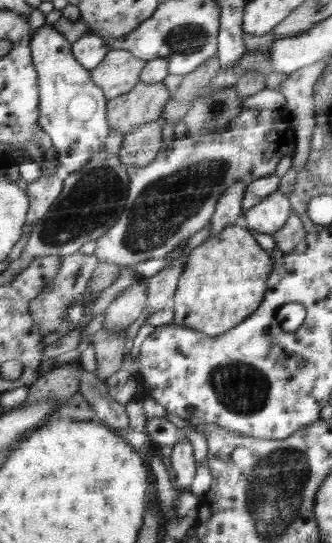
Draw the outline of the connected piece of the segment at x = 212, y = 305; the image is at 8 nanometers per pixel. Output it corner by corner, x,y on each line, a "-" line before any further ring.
243,224
225,227
189,253
170,302
174,309
172,322
208,336
224,334
240,325
263,302
270,273
269,253
257,245
253,235
243,229

